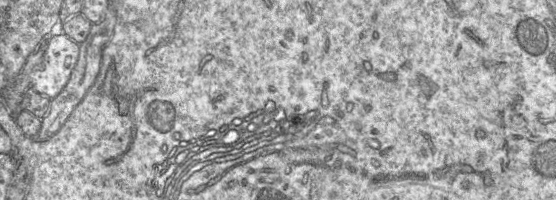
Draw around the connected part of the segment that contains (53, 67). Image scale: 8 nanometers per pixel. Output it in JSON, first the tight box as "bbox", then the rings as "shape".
{"bbox":[31,31,80,99],"shape":[[[55,31],[46,41],[41,65],[32,74],[31,87],[53,99],[67,84],[79,57],[80,44],[63,31]]]}

